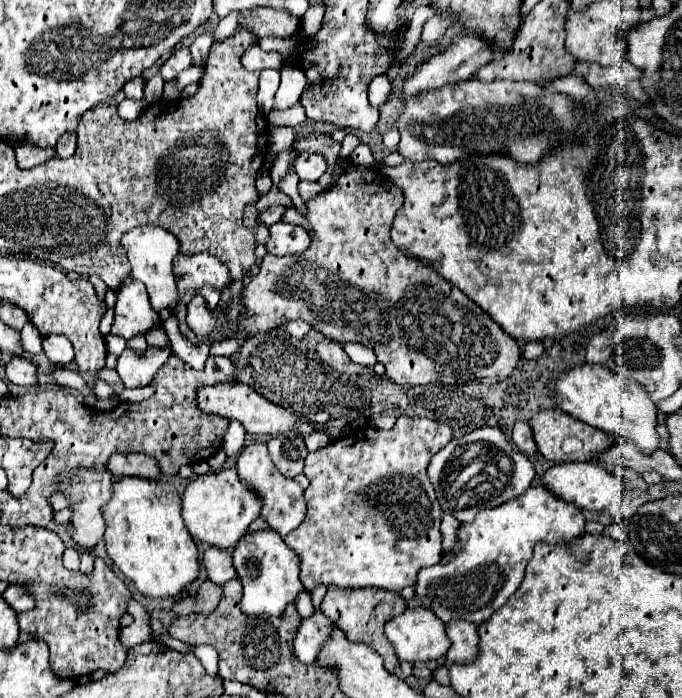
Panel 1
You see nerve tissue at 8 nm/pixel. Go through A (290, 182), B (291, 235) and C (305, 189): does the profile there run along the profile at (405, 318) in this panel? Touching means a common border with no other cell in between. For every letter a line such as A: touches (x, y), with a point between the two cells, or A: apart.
A: touches (306, 208)
B: touches (295, 253)
C: touches (316, 196)

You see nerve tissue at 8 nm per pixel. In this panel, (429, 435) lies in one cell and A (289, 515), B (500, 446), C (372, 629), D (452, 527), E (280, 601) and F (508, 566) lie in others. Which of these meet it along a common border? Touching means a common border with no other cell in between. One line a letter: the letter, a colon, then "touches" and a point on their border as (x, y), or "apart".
A: touches (304, 516)
B: touches (431, 481)
C: touches (364, 586)
D: touches (441, 534)
E: touches (298, 562)
F: touches (425, 567)

